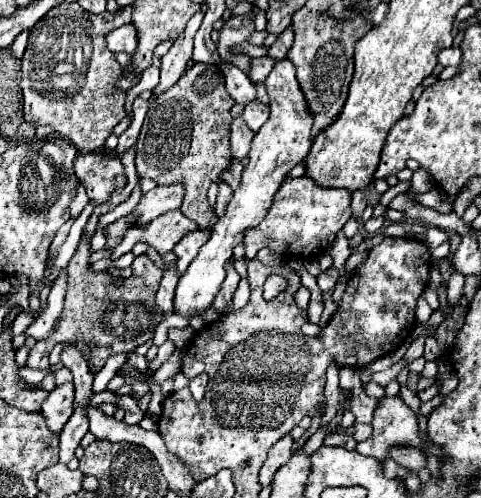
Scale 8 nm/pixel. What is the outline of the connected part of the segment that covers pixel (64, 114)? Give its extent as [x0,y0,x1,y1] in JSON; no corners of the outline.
[20,2,132,152]

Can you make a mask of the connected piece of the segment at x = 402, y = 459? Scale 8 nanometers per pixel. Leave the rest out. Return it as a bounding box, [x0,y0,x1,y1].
[390,446,428,470]

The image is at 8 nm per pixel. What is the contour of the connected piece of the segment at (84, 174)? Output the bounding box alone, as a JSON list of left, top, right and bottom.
[74,154,126,204]

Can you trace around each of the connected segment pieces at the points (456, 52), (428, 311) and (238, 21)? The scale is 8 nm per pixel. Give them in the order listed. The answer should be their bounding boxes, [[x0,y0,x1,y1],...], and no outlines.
[[438,46,462,66],[415,294,433,324],[218,12,254,72]]

